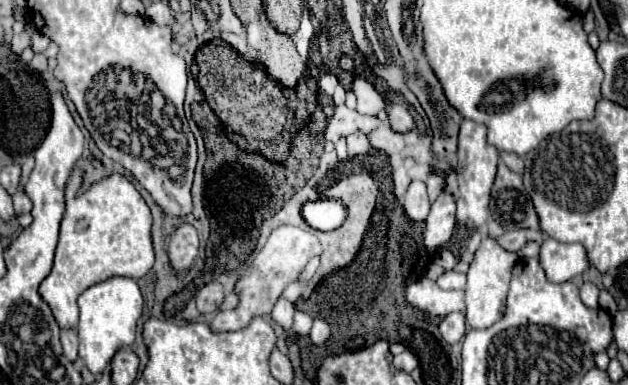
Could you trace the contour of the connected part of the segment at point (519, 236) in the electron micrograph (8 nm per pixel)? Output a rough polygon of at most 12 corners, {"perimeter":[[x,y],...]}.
{"perimeter":[[513,229],[497,241],[507,251],[519,251],[527,241],[541,243],[537,229]]}

